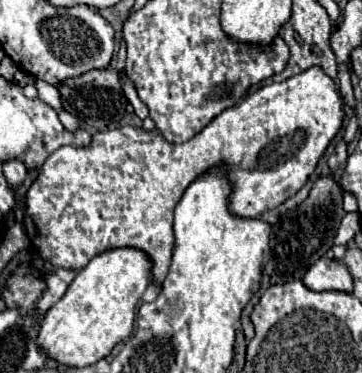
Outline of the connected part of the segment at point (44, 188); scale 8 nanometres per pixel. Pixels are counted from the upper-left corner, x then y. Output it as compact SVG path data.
M309 67L283 83L271 83L257 89L235 107L225 109L201 133L181 145L167 143L157 129L143 131L125 125L97 132L89 147L59 147L45 159L39 177L25 193L27 209L23 223L27 235L43 257L47 257L55 267L65 269L83 269L95 255L107 249L143 249L153 261L153 281L161 283L169 271L175 241L173 209L193 179L217 163L227 163L229 179L233 183L229 209L239 217L259 217L263 211L269 211L293 197L307 183L327 145L343 125L343 103L345 99L335 81L325 75L321 67Z

